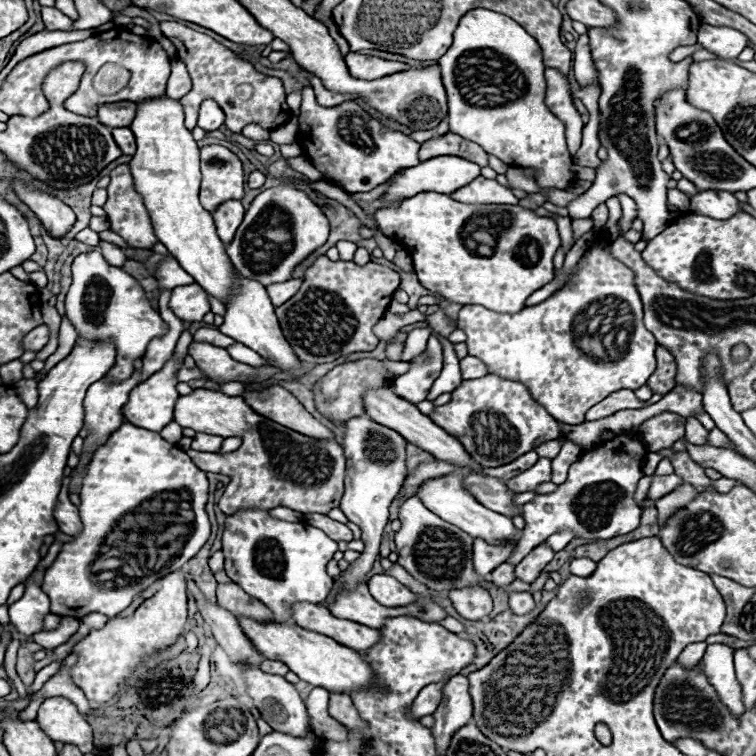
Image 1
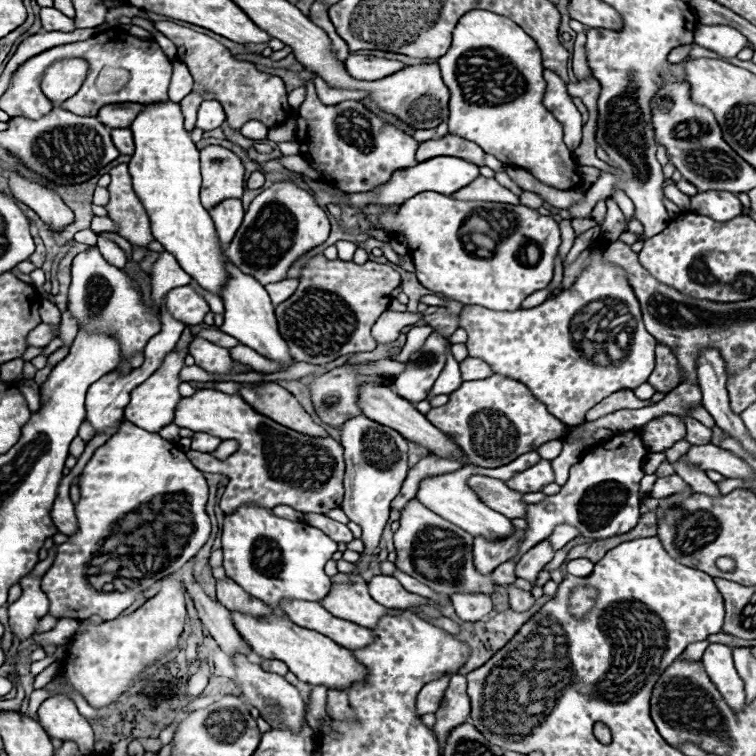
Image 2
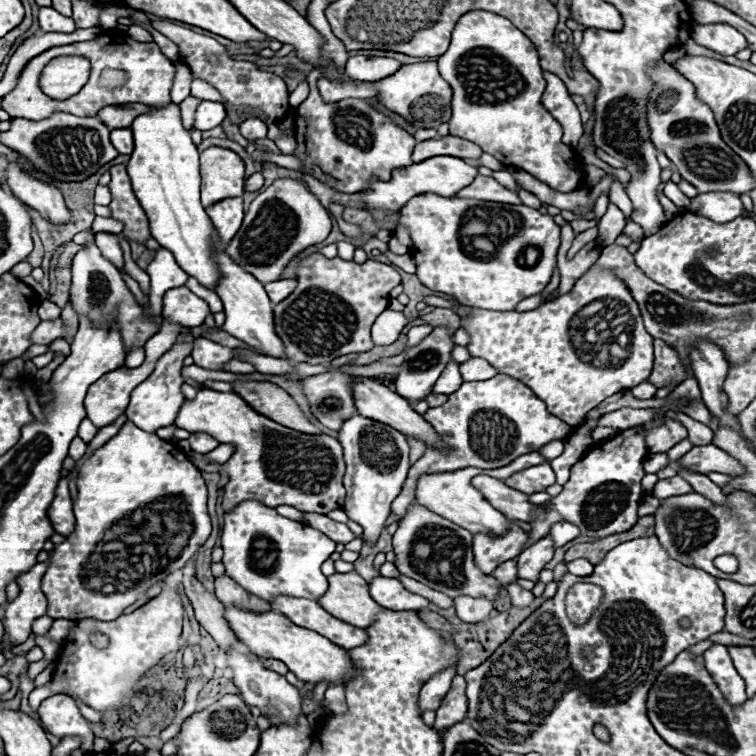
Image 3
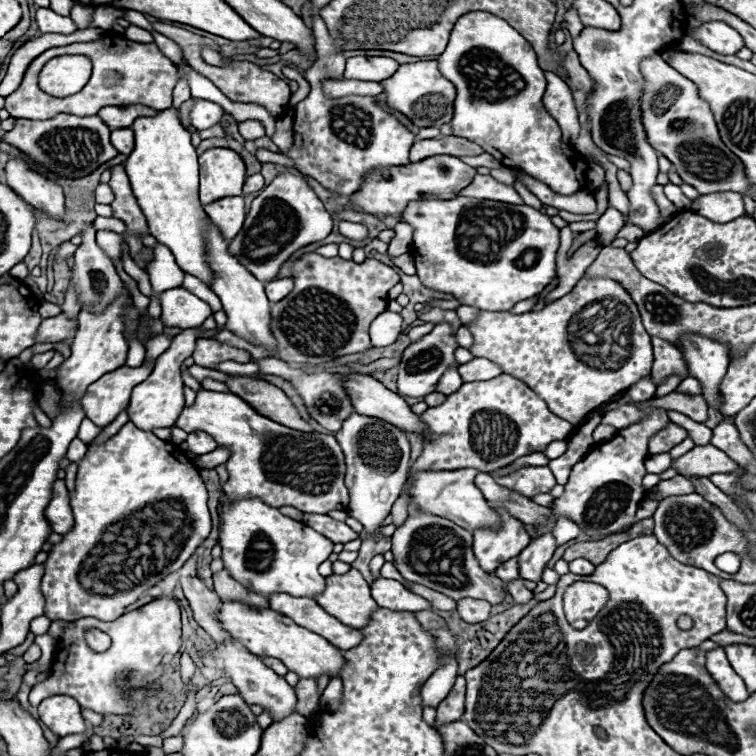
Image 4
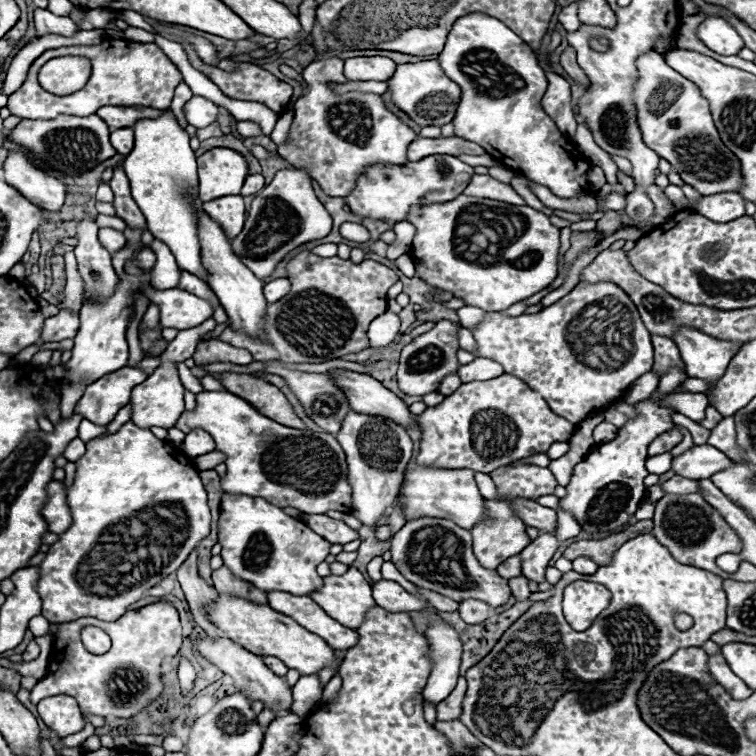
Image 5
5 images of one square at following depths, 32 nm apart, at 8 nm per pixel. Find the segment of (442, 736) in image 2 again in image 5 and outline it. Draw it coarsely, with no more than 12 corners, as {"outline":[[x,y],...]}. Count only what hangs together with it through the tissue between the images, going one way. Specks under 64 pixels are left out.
{"outline":[[460,676],[450,696],[436,706],[438,720],[460,718],[466,680]]}

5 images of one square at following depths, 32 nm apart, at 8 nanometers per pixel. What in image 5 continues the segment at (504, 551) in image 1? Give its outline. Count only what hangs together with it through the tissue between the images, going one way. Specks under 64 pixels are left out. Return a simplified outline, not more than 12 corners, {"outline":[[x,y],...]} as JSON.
{"outline":[[506,500],[472,528],[478,562],[496,570],[532,540]]}

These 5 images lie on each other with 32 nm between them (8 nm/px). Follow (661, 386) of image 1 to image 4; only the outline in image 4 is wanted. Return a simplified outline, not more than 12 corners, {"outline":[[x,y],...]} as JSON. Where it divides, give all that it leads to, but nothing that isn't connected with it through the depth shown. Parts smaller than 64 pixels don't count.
{"outline":[[652,338],[652,380],[662,384],[678,374],[688,376],[680,350]]}

